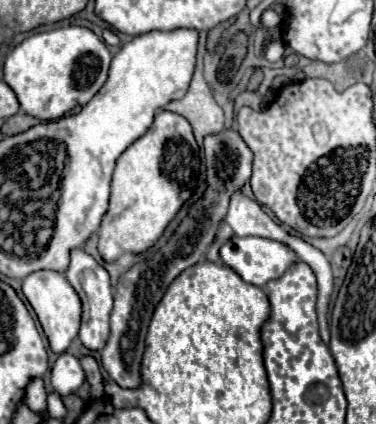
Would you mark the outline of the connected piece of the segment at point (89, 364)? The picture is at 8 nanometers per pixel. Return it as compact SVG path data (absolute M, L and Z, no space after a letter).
M84 355L84 357L80 357L80 365L84 367L86 377L88 377L90 385L92 385L90 397L104 397L104 389L102 389L102 373L100 373L98 361L96 361L92 355Z

